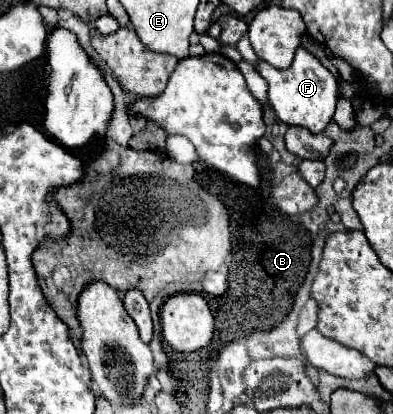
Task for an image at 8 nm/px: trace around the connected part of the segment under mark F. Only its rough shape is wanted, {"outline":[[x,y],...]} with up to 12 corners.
{"outline":[[297,48],[287,70],[259,62],[267,100],[313,134],[335,114],[337,78]]}

